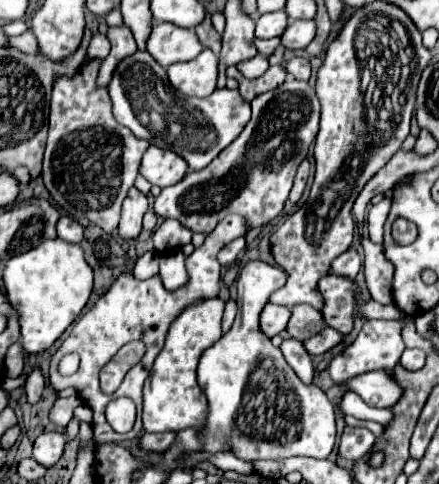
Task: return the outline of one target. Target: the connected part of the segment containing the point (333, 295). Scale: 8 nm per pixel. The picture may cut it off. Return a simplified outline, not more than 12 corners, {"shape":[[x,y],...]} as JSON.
{"shape":[[324,276],[322,318],[346,336],[354,326],[356,286]]}

